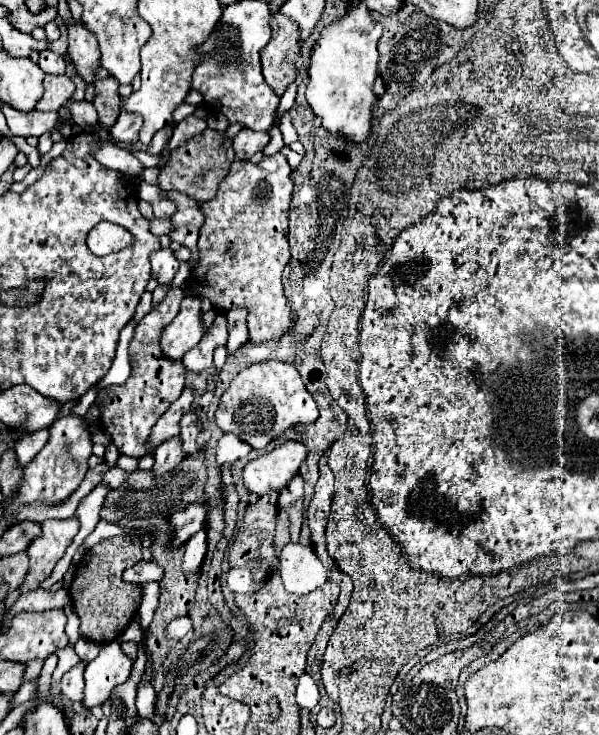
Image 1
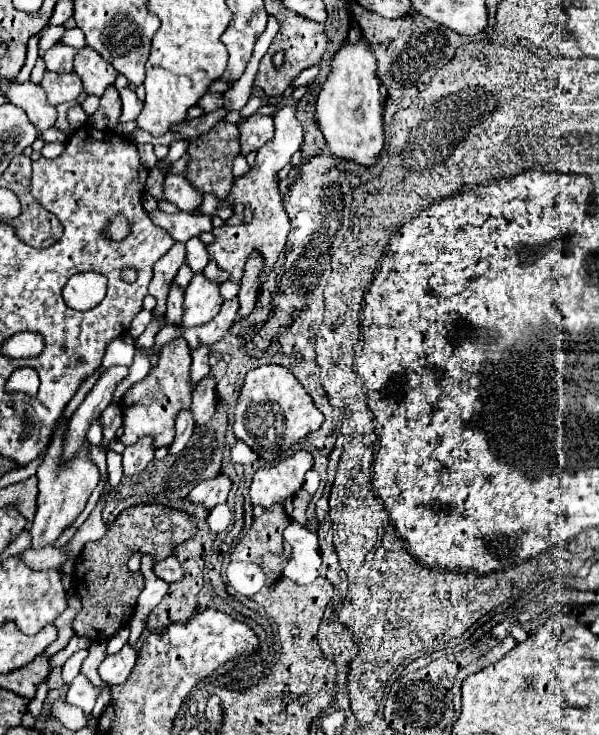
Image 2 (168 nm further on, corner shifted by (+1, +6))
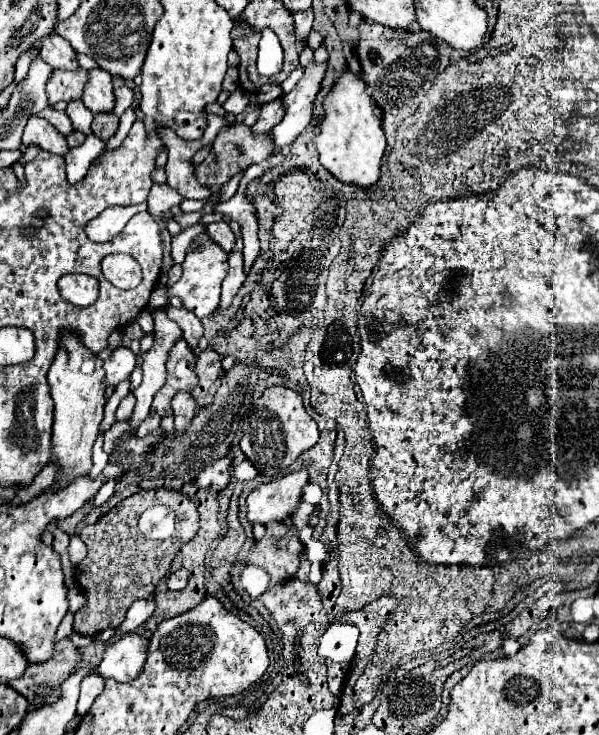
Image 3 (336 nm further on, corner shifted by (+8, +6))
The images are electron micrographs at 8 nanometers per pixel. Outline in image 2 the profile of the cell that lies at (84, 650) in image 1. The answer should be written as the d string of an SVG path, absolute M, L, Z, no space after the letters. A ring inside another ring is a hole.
M78 650L72 658L68 658L68 662L62 668L62 678L66 684L70 684L80 674L80 666L82 666L86 656L88 656L88 650Z

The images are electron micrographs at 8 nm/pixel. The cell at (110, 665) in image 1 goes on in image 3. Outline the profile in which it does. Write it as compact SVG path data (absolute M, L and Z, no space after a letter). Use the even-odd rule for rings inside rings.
M135 632L111 642L97 666L97 674L103 678L113 678L117 682L129 682L137 678L145 662L147 642L147 638Z

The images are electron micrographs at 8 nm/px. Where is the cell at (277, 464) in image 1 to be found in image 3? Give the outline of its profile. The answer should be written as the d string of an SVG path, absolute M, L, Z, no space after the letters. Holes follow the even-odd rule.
M295 470L285 474L279 480L257 486L247 496L249 522L269 524L275 520L281 522L283 518L291 516L295 506L301 500L301 492L307 480L309 480L309 474L305 470Z

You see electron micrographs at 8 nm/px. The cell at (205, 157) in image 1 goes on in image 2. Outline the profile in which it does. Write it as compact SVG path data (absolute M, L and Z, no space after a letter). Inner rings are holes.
M218 122L206 136L200 136L192 140L188 148L192 160L186 170L186 178L192 180L190 184L198 188L202 194L214 194L216 198L224 200L228 196L228 190L232 188L232 166L234 158L240 154L240 132L236 124L230 122Z

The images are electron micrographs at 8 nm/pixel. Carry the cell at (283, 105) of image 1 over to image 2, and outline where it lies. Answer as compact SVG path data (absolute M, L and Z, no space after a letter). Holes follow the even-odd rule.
M314 65L304 71L302 71L299 76L294 80L292 85L296 88L303 87L311 82L313 82L319 73L319 66Z

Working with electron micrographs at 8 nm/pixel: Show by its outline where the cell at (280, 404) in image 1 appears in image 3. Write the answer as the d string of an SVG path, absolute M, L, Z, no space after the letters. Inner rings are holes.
M269 386L257 400L255 414L249 416L243 428L241 450L259 470L259 474L281 478L295 458L319 440L317 422L307 414L301 394L285 386Z

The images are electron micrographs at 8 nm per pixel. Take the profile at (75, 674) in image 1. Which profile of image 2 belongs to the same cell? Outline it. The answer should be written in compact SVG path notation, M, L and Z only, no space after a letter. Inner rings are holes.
M78 674L76 680L68 688L66 702L82 708L86 714L92 714L92 708L94 708L96 700L98 700L100 692L102 692L102 688L94 686L92 682L88 682L88 678L84 674Z

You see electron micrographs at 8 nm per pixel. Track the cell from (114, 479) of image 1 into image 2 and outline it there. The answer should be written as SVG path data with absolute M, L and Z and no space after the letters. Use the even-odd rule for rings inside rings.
M152 436L140 438L136 444L126 446L124 450L124 474L138 474L144 470L146 464L150 464L154 460L154 450L156 446L152 446Z

